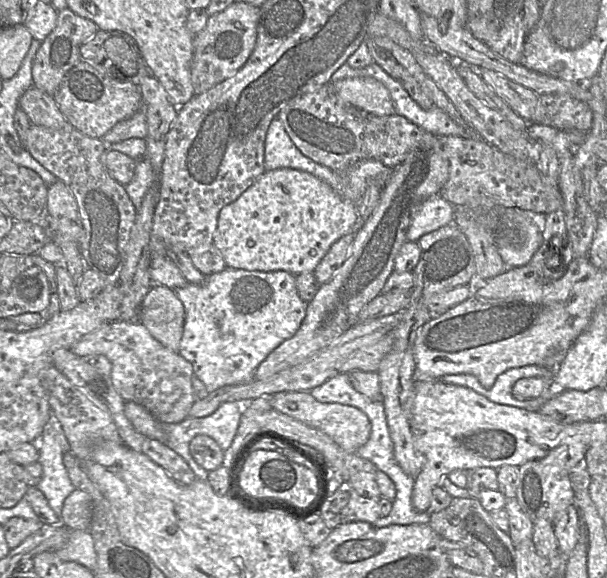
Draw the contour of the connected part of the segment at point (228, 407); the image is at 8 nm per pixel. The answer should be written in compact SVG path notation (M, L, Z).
M224 402L215 412L205 417L186 417L185 420L192 421L190 428L204 427L206 433L209 434L223 452L231 445L241 418L242 405L238 402Z

